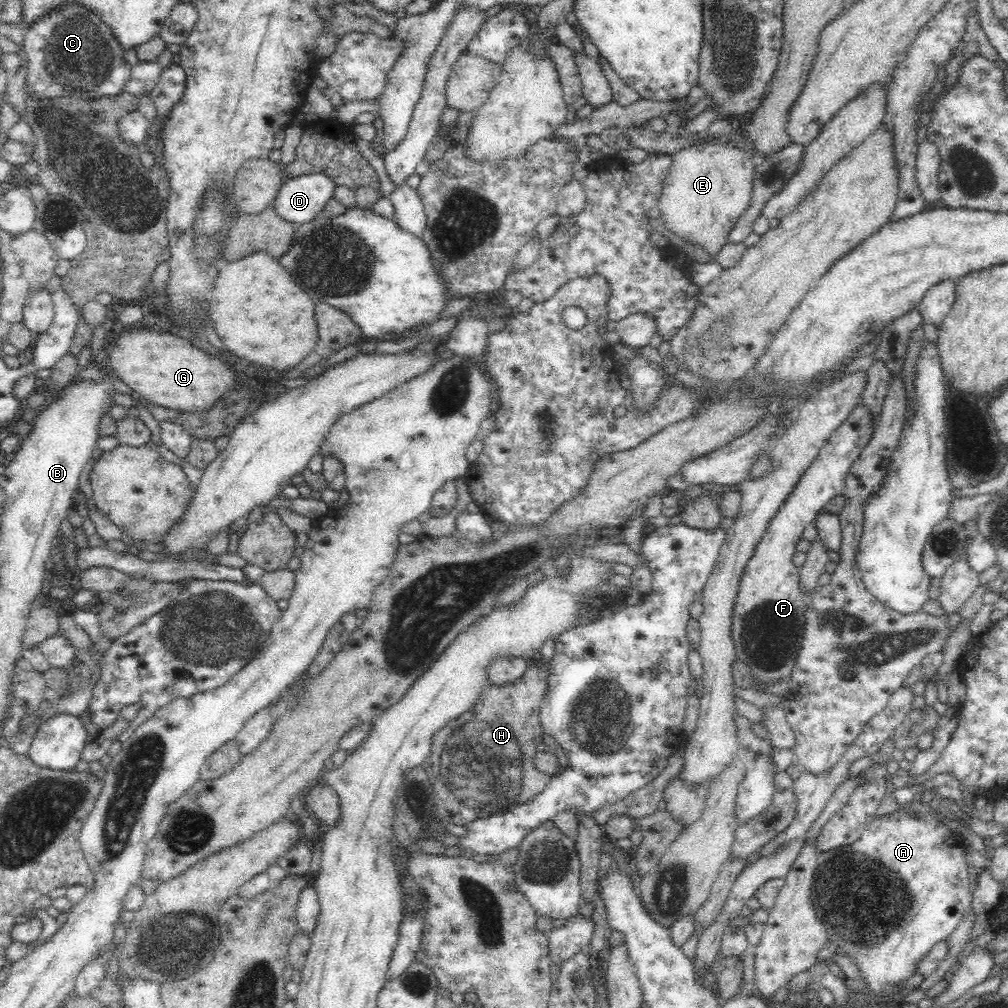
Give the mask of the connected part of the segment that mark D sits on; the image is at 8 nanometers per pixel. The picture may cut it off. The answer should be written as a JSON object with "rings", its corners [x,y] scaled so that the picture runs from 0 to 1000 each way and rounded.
{"rings":[[[317,172],[283,177],[270,202],[272,209],[289,221],[306,221],[317,214],[334,183]]]}

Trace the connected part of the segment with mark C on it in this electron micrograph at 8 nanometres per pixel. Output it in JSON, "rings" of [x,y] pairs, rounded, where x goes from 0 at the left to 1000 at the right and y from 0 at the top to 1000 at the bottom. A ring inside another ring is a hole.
{"rings":[[[81,3],[60,5],[26,28],[22,42],[28,56],[27,97],[54,99],[75,95],[93,99],[119,93],[130,77],[130,64],[123,61],[121,45],[111,29]]]}

